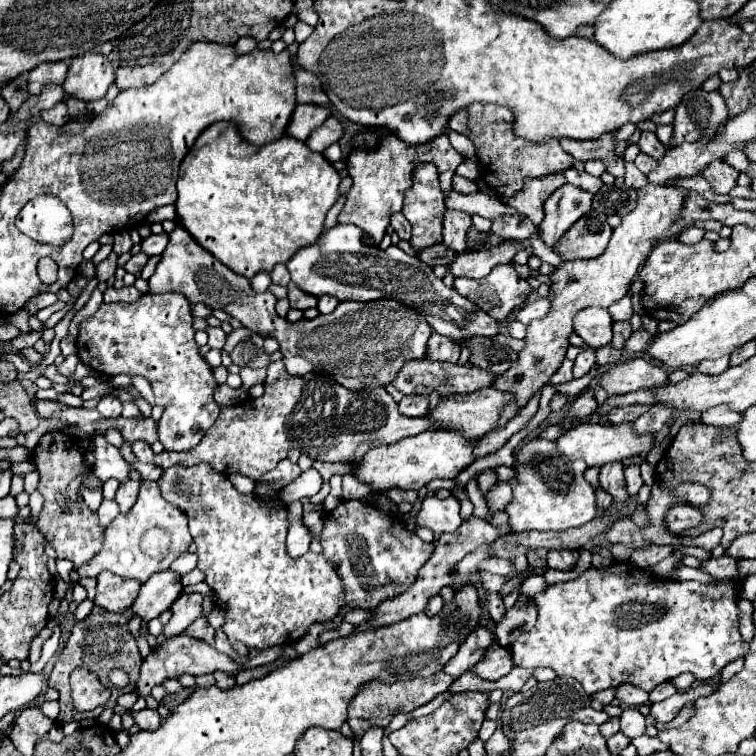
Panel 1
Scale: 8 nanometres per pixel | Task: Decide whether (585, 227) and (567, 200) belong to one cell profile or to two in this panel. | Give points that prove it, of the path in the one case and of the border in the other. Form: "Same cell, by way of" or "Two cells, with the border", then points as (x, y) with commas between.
Two cells, with the border (552, 248), (583, 215), (592, 210)

